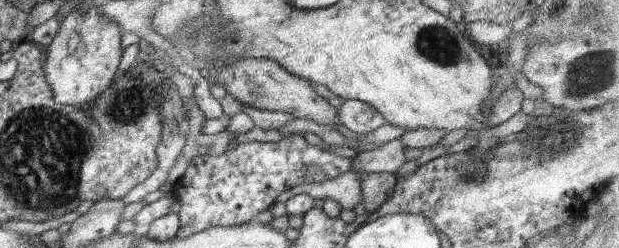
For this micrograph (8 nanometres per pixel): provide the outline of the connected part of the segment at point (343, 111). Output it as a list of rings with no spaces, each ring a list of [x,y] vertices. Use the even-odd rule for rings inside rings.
[[[345,99],[337,106],[339,122],[354,134],[365,134],[385,125],[383,114],[370,104],[359,100]]]

